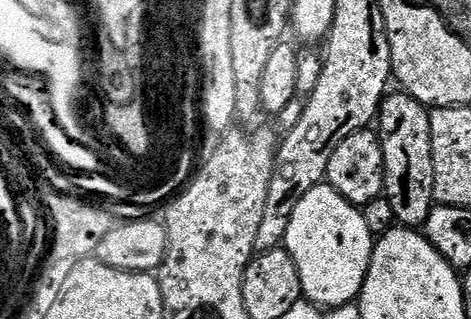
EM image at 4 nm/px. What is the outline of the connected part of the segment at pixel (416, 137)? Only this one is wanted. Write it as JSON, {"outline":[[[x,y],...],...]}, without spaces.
{"outline":[[[403,91],[385,96],[378,114],[378,136],[384,156],[384,192],[401,226],[419,230],[434,207],[434,159],[430,147],[429,110]]]}

